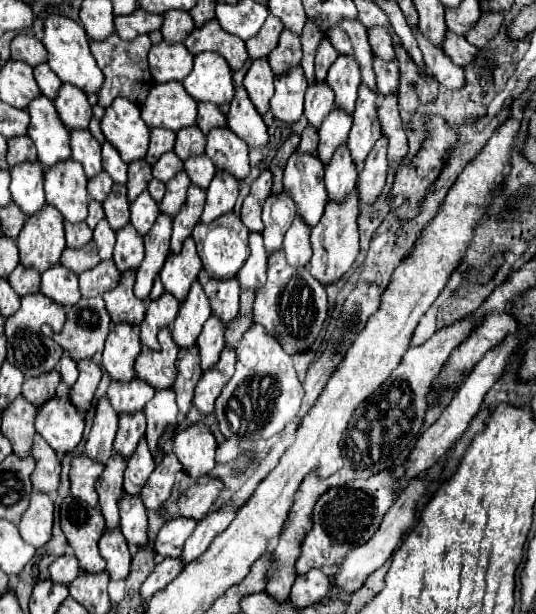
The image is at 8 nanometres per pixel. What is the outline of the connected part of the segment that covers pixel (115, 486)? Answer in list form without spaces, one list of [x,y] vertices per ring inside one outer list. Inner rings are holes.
[[[113,453],[113,457],[105,463],[105,473],[95,483],[99,493],[99,509],[107,521],[107,529],[119,527],[119,499],[123,495],[123,471],[127,463],[121,455]]]

